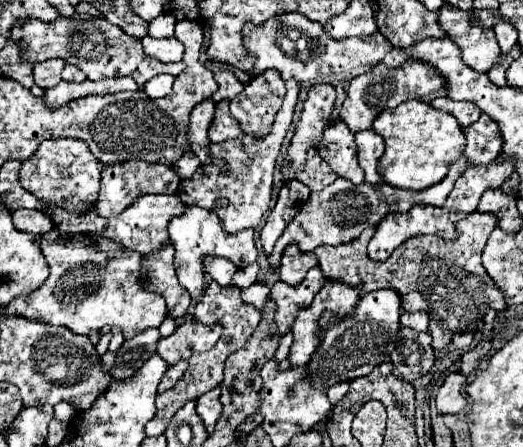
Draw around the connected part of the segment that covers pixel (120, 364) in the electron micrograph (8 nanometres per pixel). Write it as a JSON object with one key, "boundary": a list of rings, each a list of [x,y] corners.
{"boundary":[[[147,329],[145,333],[123,341],[119,351],[107,351],[103,355],[103,365],[107,365],[107,369],[113,371],[113,381],[131,377],[143,365],[143,361],[147,361],[149,353],[155,353],[159,339],[161,335],[157,329]]]}

